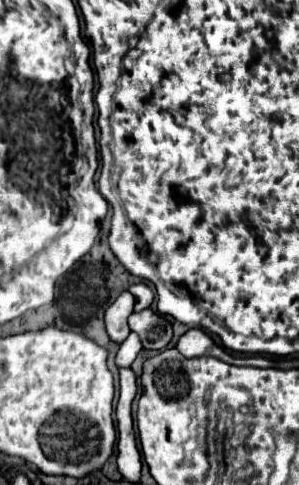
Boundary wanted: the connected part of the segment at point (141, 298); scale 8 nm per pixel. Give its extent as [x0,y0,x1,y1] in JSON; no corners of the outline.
[127,283,155,311]

